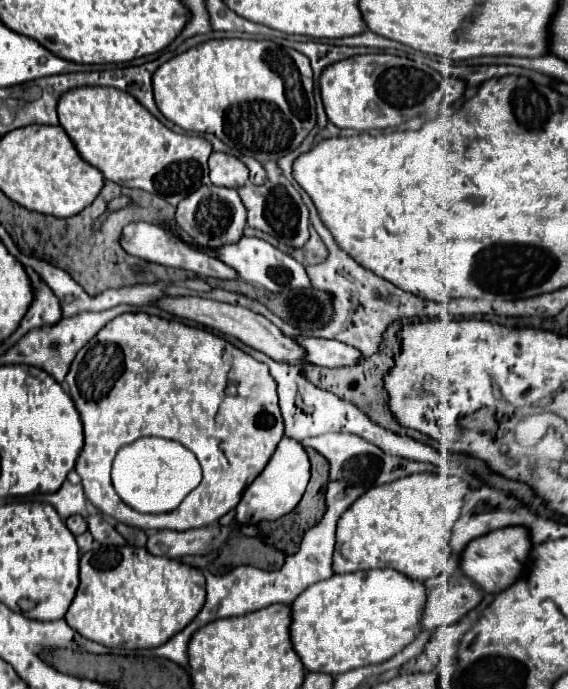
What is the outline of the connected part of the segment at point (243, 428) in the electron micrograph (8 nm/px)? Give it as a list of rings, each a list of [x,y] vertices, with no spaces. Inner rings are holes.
[[[144,312],[116,316],[98,336],[94,336],[74,358],[66,374],[70,398],[84,424],[84,448],[76,460],[76,472],[82,478],[84,494],[102,514],[116,518],[122,524],[152,530],[192,530],[218,522],[224,514],[236,508],[242,492],[254,482],[272,458],[278,442],[284,436],[284,422],[278,408],[276,382],[266,364],[232,346],[228,340],[196,326],[178,320],[166,320]],[[140,436],[160,436],[182,442],[192,450],[202,466],[204,478],[184,502],[166,514],[140,514],[126,506],[110,482],[110,466],[120,446],[134,442]]]

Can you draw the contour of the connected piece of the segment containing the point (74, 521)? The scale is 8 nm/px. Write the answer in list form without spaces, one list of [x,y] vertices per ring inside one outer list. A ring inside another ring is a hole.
[[[70,516],[70,518],[66,520],[66,526],[68,526],[68,530],[70,530],[74,536],[80,536],[80,534],[84,534],[84,532],[88,530],[86,520],[84,520],[82,516]]]

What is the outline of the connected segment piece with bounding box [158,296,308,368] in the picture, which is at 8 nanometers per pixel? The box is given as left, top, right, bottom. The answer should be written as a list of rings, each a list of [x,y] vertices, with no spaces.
[[[164,298],[160,304],[158,304],[162,310],[178,316],[178,318],[186,318],[186,320],[192,320],[192,322],[198,322],[206,328],[212,328],[212,330],[218,330],[226,336],[234,336],[238,338],[240,342],[244,342],[246,346],[254,348],[254,350],[260,350],[264,352],[266,356],[270,356],[272,360],[276,362],[282,362],[282,364],[292,364],[292,366],[298,366],[298,368],[304,368],[308,362],[306,362],[306,350],[290,336],[286,336],[280,328],[276,328],[268,318],[248,310],[248,308],[242,308],[242,306],[230,306],[230,304],[224,304],[224,302],[216,302],[216,300],[206,300],[206,298]]]

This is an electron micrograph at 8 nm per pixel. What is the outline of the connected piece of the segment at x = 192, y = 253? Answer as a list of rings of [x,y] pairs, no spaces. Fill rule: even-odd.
[[[136,222],[136,224],[128,224],[122,232],[122,248],[138,258],[144,258],[148,262],[156,262],[162,266],[174,266],[174,268],[184,268],[184,270],[192,270],[202,278],[220,278],[220,280],[238,280],[238,278],[224,278],[224,276],[238,276],[238,272],[234,272],[234,268],[226,266],[222,260],[212,258],[204,252],[192,250],[188,248],[182,240],[178,240],[176,236],[172,236],[168,230],[164,230],[164,226],[154,226],[148,222]]]

